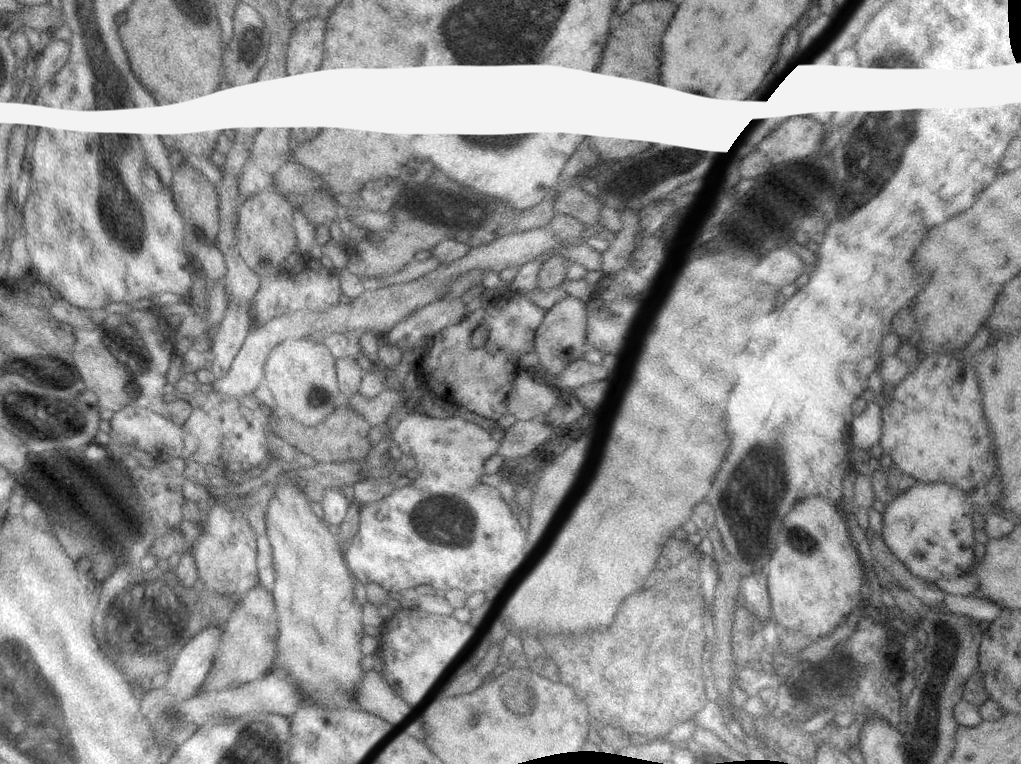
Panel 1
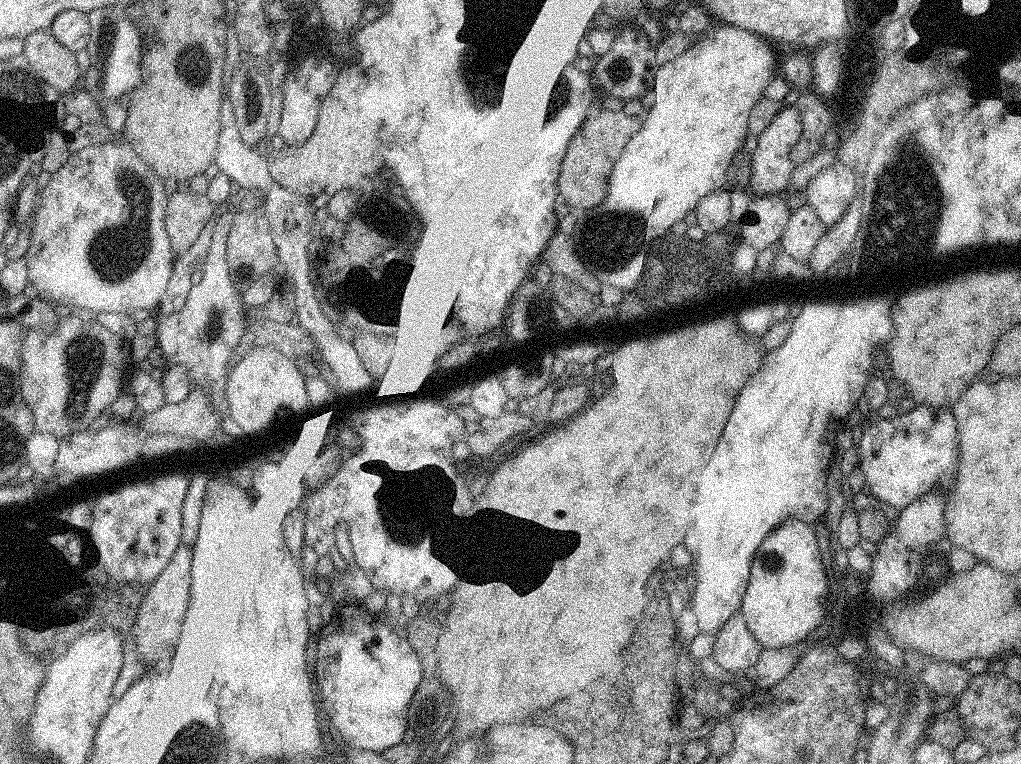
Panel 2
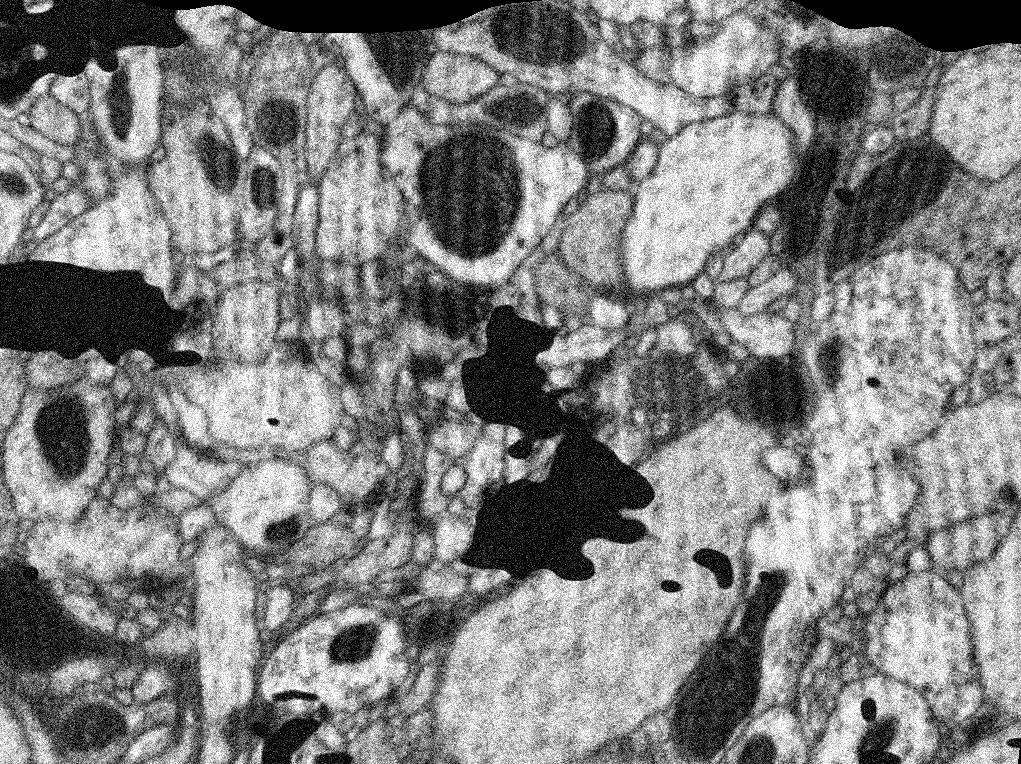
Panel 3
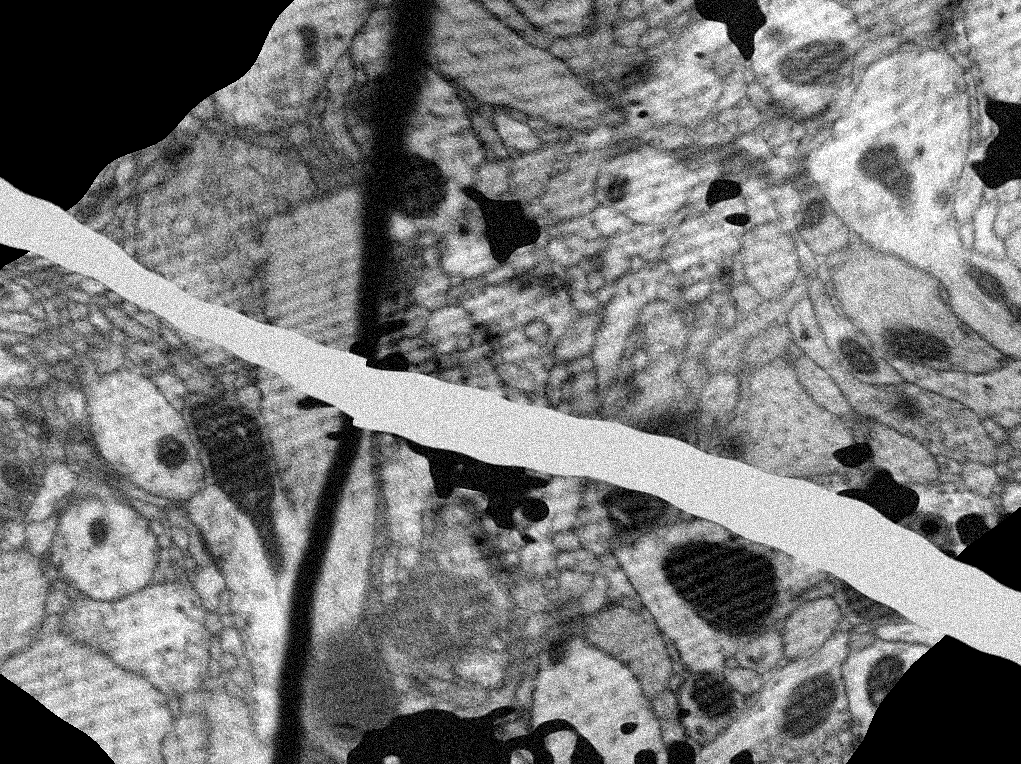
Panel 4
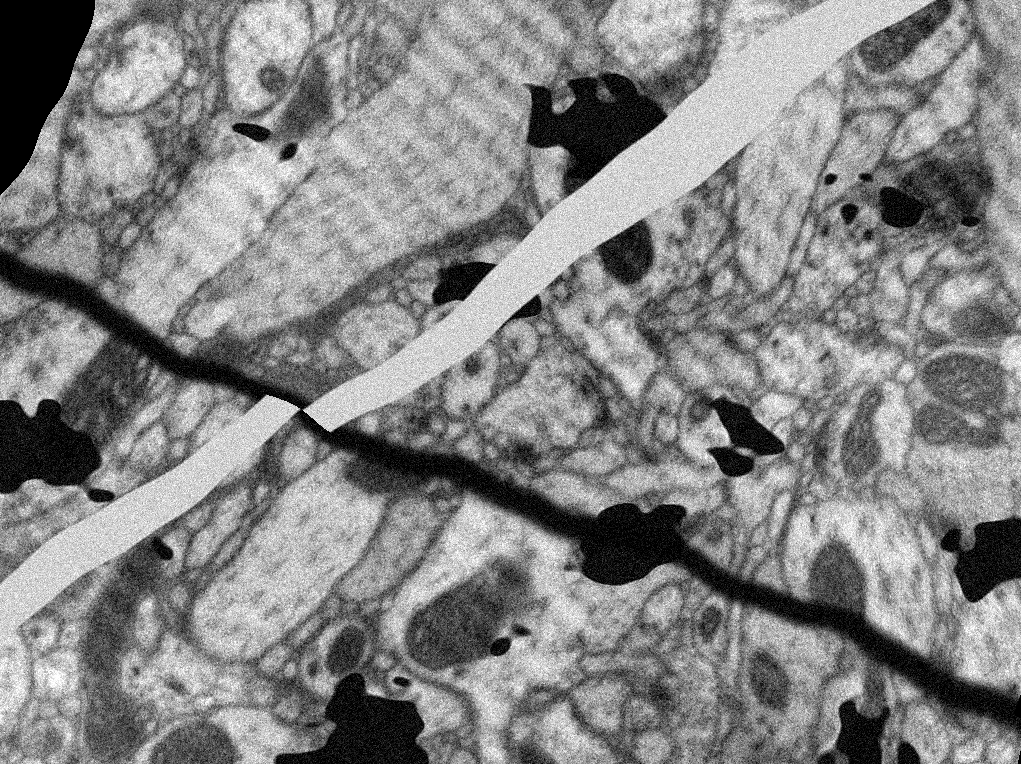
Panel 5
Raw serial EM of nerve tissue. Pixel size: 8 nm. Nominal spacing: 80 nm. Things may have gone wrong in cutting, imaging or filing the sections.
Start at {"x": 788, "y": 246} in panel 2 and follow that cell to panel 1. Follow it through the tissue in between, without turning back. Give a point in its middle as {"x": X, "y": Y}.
{"x": 799, "y": 138}

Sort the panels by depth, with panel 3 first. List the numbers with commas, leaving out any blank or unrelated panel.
3, 4, 1, 5, 2

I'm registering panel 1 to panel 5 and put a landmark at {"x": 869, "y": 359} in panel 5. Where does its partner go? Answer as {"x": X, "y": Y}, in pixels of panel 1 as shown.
{"x": 149, "y": 428}

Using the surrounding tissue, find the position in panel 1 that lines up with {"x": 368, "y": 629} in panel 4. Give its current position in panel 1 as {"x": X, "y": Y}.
{"x": 725, "y": 230}

